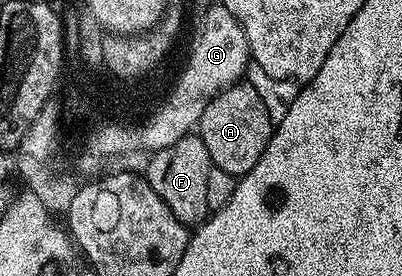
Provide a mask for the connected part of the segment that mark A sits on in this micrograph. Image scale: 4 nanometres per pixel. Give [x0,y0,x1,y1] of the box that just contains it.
[197,82,272,178]

